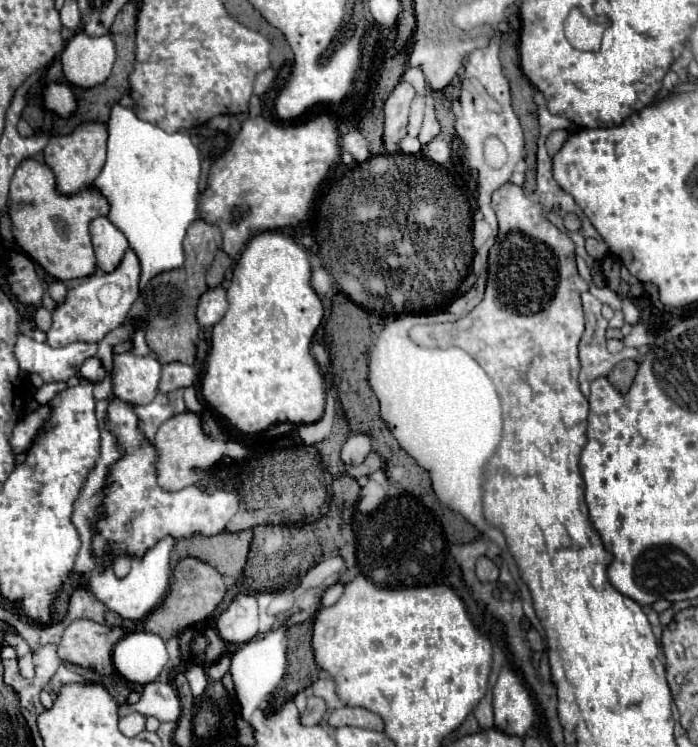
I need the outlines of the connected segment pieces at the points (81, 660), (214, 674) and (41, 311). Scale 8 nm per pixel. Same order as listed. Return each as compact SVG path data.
M79 619L65 629L63 639L57 645L57 655L63 663L93 669L99 675L111 675L115 671L111 653L121 637L121 627L109 627L89 619Z
M223 655L217 663L213 663L213 665L207 669L207 677L209 677L209 679L221 679L221 677L229 671L229 665L231 665L229 655Z
M39 307L39 309L35 311L35 325L37 325L37 329L41 329L41 331L47 331L47 329L51 327L51 313L49 313L45 307Z

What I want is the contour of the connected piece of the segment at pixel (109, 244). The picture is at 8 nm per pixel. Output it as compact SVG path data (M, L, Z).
M107 217L93 219L89 223L89 235L97 257L97 267L103 271L113 271L129 247L125 235Z

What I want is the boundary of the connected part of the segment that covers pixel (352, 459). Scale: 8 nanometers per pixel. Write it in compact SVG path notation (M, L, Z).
M351 435L341 449L341 459L345 465L359 465L365 461L369 453L371 453L371 439L367 435Z

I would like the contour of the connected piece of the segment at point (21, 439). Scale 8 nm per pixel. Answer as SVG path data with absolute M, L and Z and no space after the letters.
M43 405L43 407L39 407L35 413L31 413L31 415L27 415L25 419L21 419L19 423L17 423L17 427L13 429L13 435L11 435L11 439L9 439L9 445L13 447L13 453L17 455L17 453L23 453L29 445L31 445L31 441L35 439L35 435L37 435L37 431L43 427L43 423L47 421L47 415L49 415L49 409Z

